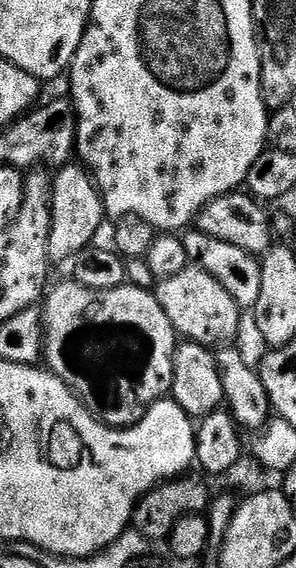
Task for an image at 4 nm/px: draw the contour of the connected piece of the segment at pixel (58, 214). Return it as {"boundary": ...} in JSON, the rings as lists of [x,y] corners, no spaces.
{"boundary":[[[68,162],[57,167],[52,177],[52,217],[50,218],[50,238],[48,239],[48,259],[71,261],[74,254],[89,247],[92,240],[106,223],[104,203],[100,191],[96,189],[87,168],[79,162]]]}

